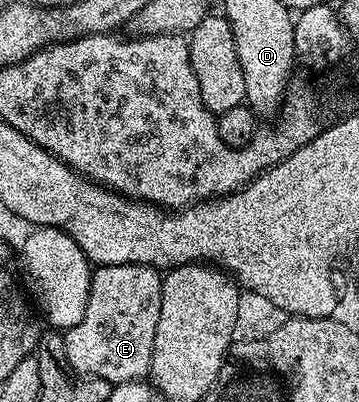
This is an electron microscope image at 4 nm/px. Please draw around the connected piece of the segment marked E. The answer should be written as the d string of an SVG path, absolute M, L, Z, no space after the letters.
M106 264L93 271L86 314L78 326L63 333L68 366L73 372L109 380L114 386L131 380L143 381L151 373L154 334L162 306L161 279L161 273L147 264Z

